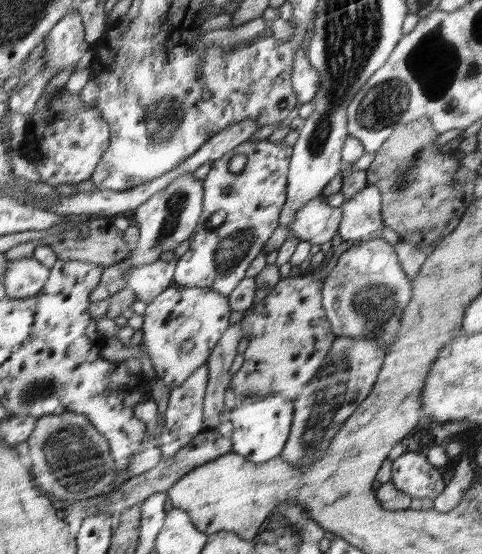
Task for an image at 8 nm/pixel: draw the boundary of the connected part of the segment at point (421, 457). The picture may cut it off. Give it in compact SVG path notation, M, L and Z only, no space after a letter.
M427 447L417 452L407 451L393 461L391 482L412 498L437 498L445 488L441 472L427 462Z

